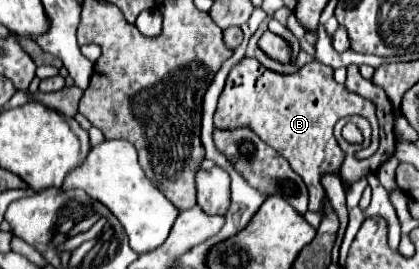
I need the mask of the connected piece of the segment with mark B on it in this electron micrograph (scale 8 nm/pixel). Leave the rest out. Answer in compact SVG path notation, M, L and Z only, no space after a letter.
M243 57L227 77L213 121L217 129L249 127L255 135L259 135L263 143L273 147L289 161L289 165L293 165L297 175L307 179L308 210L323 211L323 201L327 197L321 185L323 173L339 175L345 157L335 141L333 127L341 117L347 115L363 115L369 121L371 143L357 152L356 158L362 160L371 157L379 147L379 124L373 103L339 85L333 79L331 67L311 61L291 75L281 75L263 67L255 57Z

